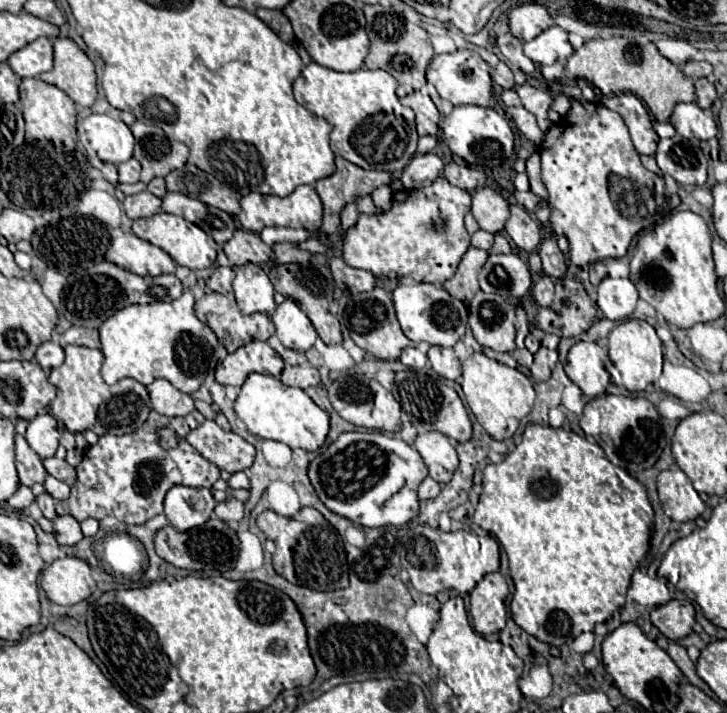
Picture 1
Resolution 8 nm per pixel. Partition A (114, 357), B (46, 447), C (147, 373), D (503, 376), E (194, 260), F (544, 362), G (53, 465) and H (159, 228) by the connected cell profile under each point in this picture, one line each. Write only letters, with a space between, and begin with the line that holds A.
A C
B
D
E H
F
G

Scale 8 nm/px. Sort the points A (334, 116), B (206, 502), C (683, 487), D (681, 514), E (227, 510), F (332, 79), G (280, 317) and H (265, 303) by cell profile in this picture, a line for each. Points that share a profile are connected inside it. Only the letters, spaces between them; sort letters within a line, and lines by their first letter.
A F
B
C D
E
G
H

